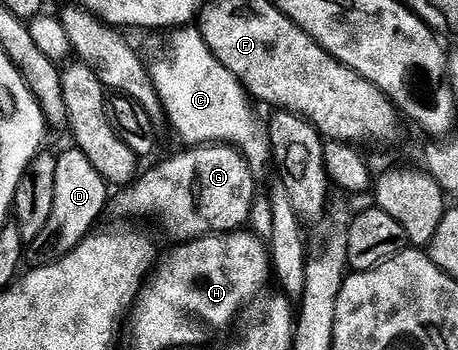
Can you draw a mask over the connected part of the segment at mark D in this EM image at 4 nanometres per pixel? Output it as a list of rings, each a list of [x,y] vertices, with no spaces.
[[[70,147],[65,154],[57,157],[55,167],[55,203],[51,207],[51,217],[39,235],[28,242],[23,257],[33,267],[48,265],[69,254],[76,245],[90,236],[93,223],[100,217],[101,211],[109,201],[110,186],[91,167],[91,159],[83,155],[80,149]]]

